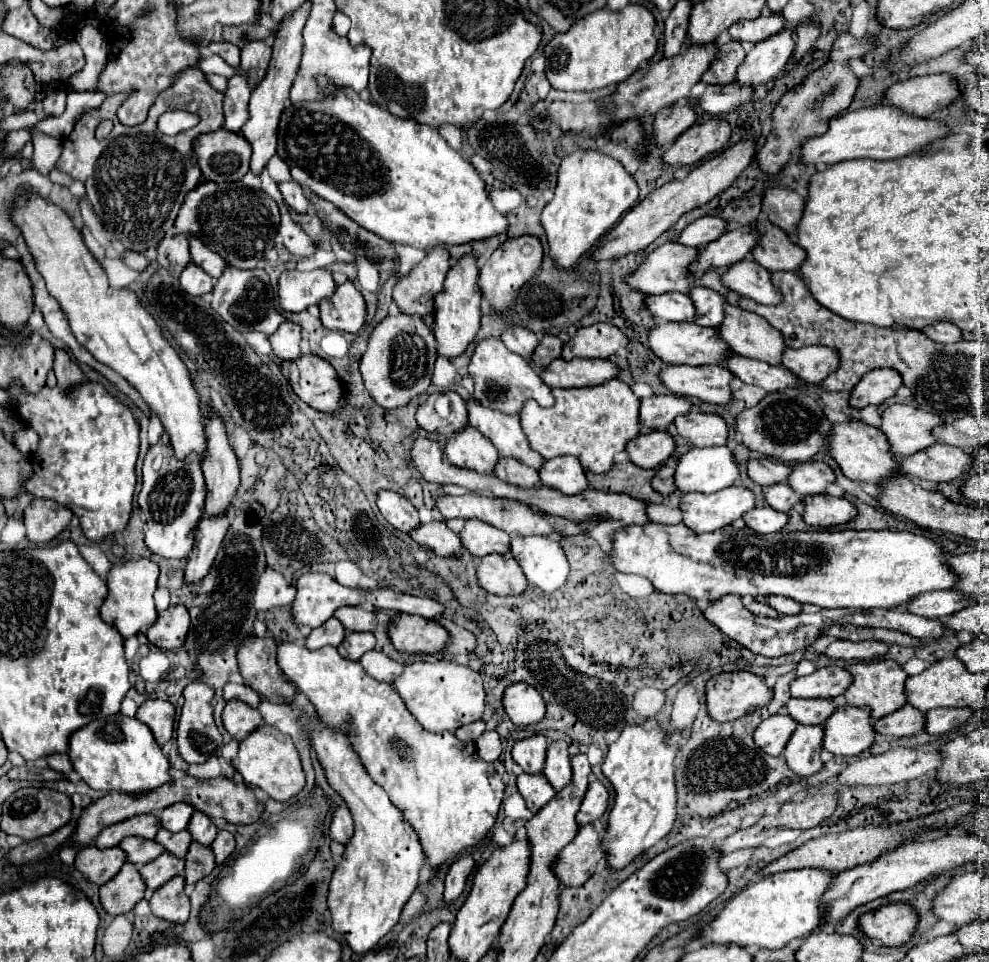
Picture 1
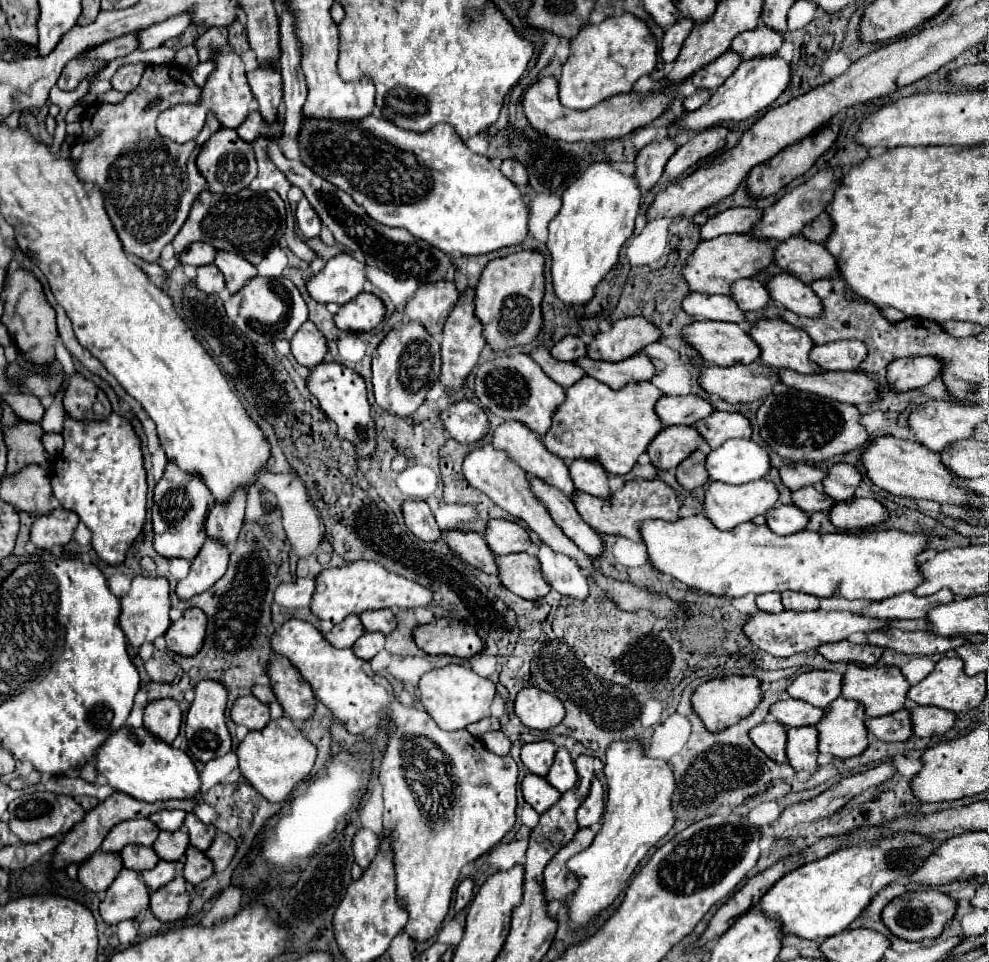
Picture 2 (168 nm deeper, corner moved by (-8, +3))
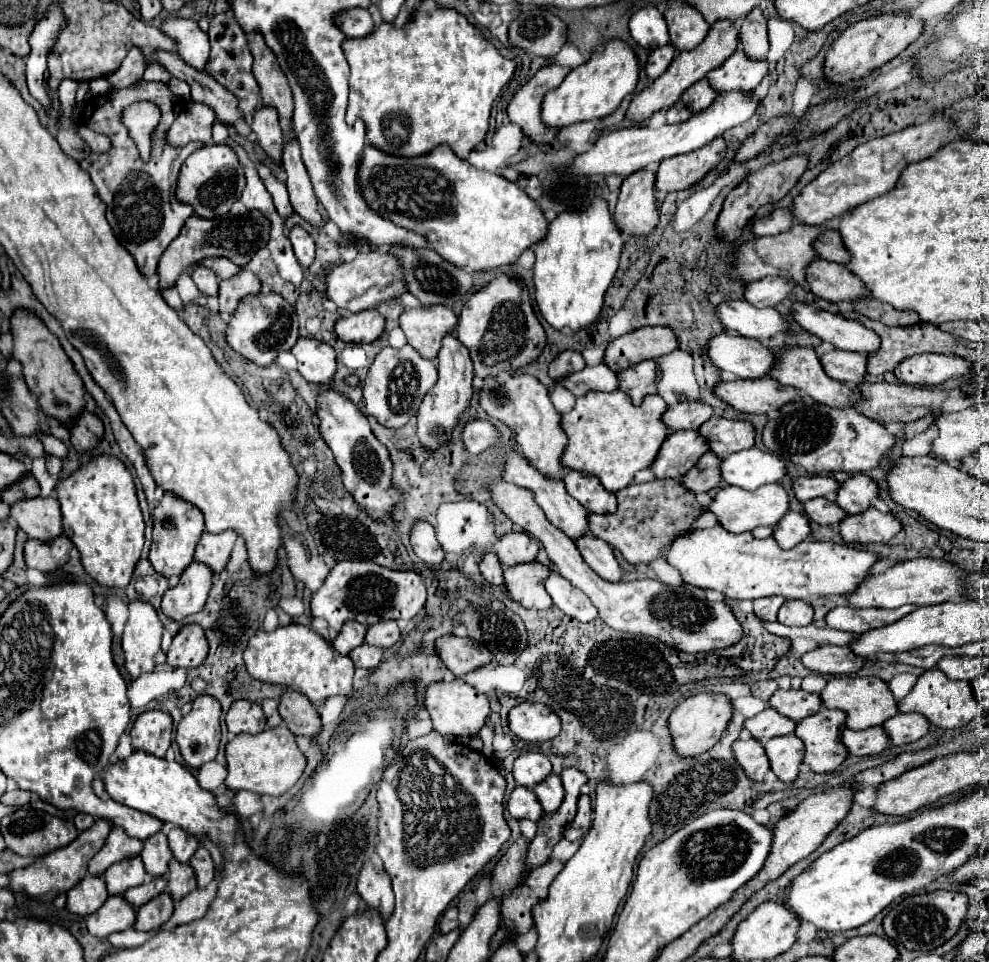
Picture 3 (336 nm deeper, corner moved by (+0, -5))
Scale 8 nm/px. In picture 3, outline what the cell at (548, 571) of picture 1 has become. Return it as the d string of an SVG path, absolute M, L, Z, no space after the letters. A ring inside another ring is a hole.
M552 571L552 575L546 579L546 591L554 599L554 605L568 617L574 617L582 623L590 623L598 617L598 609L592 605L588 595L572 587L570 581L566 581L556 571Z

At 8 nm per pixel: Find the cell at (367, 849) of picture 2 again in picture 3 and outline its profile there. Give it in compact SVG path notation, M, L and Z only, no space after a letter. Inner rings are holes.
M370 861L360 871L358 893L368 903L368 907L380 911L384 921L394 911L394 893L390 877L384 871L376 871Z

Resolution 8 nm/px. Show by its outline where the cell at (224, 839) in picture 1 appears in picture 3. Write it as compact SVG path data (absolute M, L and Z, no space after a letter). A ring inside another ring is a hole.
M200 847L194 857L190 859L190 867L194 869L196 873L196 881L198 881L198 887L204 889L212 879L214 879L214 863L212 863L212 857L208 853L208 849Z

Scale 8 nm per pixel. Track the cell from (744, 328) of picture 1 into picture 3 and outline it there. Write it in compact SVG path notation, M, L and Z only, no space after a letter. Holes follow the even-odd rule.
M784 347L778 349L778 365L776 369L772 369L772 377L776 381L780 381L782 385L790 385L794 389L804 391L808 397L812 397L814 401L822 403L822 405L830 405L836 409L848 409L848 407L856 407L862 401L862 395L856 387L848 387L840 381L834 381L832 377L826 375L826 371L822 369L822 363L818 359L818 355L814 353L814 349L804 349L804 347Z

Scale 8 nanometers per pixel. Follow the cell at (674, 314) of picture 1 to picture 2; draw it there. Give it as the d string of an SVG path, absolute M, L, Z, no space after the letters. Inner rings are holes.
M690 293L684 297L682 307L694 319L712 319L712 321L732 321L744 323L744 313L736 307L728 295L702 295Z

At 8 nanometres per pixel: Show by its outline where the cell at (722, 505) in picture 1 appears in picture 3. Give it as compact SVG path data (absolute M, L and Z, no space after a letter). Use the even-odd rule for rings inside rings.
M780 483L764 485L764 487L758 487L756 491L746 491L738 487L722 487L714 495L714 501L708 509L714 515L718 515L720 525L724 529L732 533L742 533L742 531L752 531L760 525L776 525L786 515L786 511L790 511L790 497Z

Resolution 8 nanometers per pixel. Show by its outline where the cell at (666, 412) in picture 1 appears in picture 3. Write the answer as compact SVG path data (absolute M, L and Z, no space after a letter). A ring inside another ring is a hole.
M682 401L676 405L670 405L664 413L664 423L678 431L678 429L700 429L700 425L710 419L714 413L710 405L702 401Z

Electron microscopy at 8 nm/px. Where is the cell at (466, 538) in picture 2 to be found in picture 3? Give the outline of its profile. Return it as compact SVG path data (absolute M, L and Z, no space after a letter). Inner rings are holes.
M490 551L482 557L480 561L480 573L484 575L484 579L490 585L504 585L504 577L502 577L502 563L498 561L498 557Z

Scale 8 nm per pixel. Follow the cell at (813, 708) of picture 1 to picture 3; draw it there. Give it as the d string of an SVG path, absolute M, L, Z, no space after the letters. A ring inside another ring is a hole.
M766 707L758 715L746 719L744 721L744 729L748 729L750 735L754 739L758 739L760 743L766 743L772 737L794 733L796 723L794 721L786 721L786 717L782 717L778 711Z

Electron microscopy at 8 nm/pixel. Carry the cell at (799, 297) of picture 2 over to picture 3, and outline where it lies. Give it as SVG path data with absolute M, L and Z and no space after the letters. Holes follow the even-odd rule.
M794 303L792 317L798 325L818 335L834 349L858 351L858 353L874 353L880 349L880 337L874 331L866 329L858 321L850 321L840 315L832 315L828 311L816 309L814 305Z

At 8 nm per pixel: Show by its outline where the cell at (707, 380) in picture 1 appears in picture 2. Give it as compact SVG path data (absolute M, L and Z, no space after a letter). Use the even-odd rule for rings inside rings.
M754 361L750 365L738 363L730 367L706 365L700 369L698 381L706 393L718 395L728 403L750 403L768 395L772 385L778 383L778 377L772 367Z

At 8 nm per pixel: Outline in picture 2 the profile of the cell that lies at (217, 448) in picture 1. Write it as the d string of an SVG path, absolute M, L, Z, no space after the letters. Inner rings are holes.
M240 485L226 503L216 501L206 519L206 533L226 545L232 545L240 533L246 507L246 487Z

